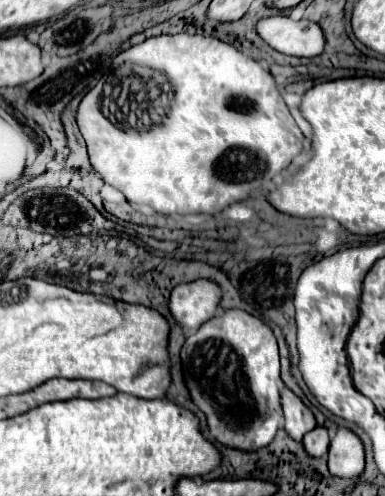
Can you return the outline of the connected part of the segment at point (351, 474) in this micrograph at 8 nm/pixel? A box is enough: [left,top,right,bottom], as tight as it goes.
[327,428,365,480]

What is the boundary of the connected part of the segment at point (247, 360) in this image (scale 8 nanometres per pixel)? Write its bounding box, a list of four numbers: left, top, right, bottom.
[181,310,281,452]

